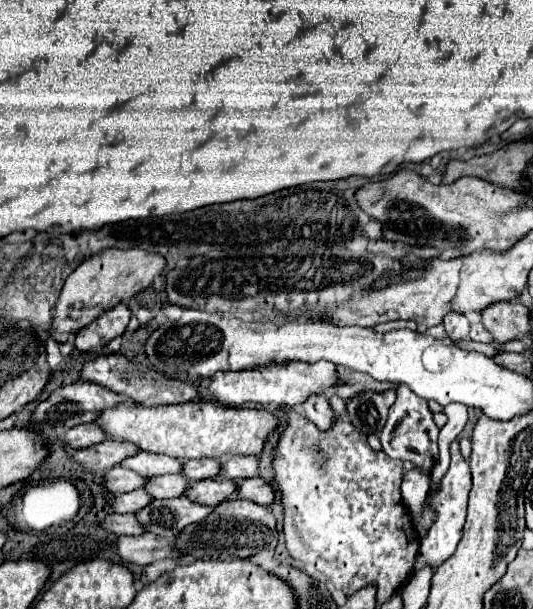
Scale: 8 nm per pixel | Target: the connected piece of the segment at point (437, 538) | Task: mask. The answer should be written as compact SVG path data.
M453 442L453 454L451 454L451 466L445 472L445 476L439 482L439 488L429 490L429 508L435 512L435 522L429 528L427 538L421 542L419 548L419 562L415 564L415 570L419 570L425 564L439 566L443 564L453 552L457 542L461 540L461 530L465 524L465 510L467 510L467 494L471 490L471 472L469 462L465 462L459 454L459 444Z

